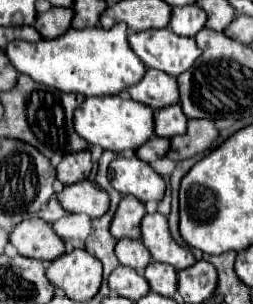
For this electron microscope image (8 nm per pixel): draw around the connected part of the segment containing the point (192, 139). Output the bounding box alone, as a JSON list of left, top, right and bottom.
[169,120,219,160]

